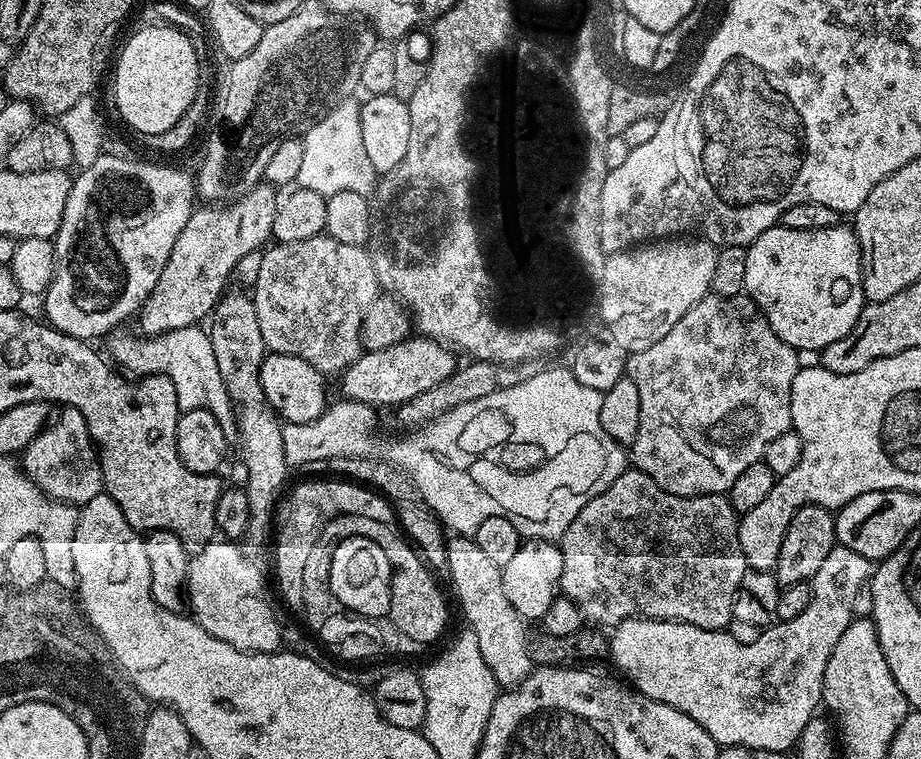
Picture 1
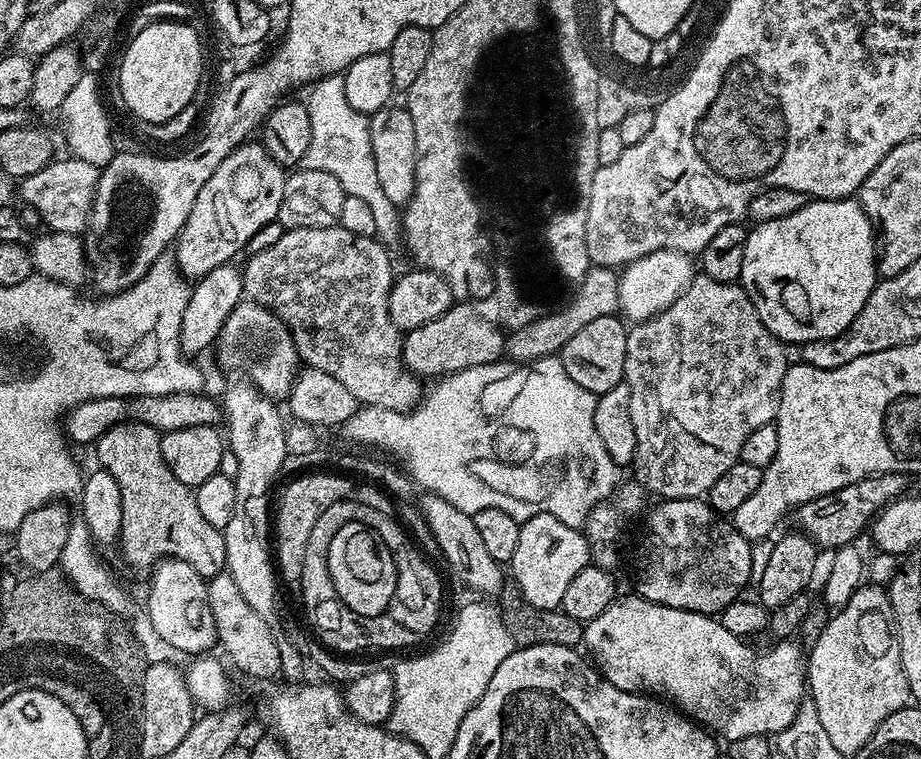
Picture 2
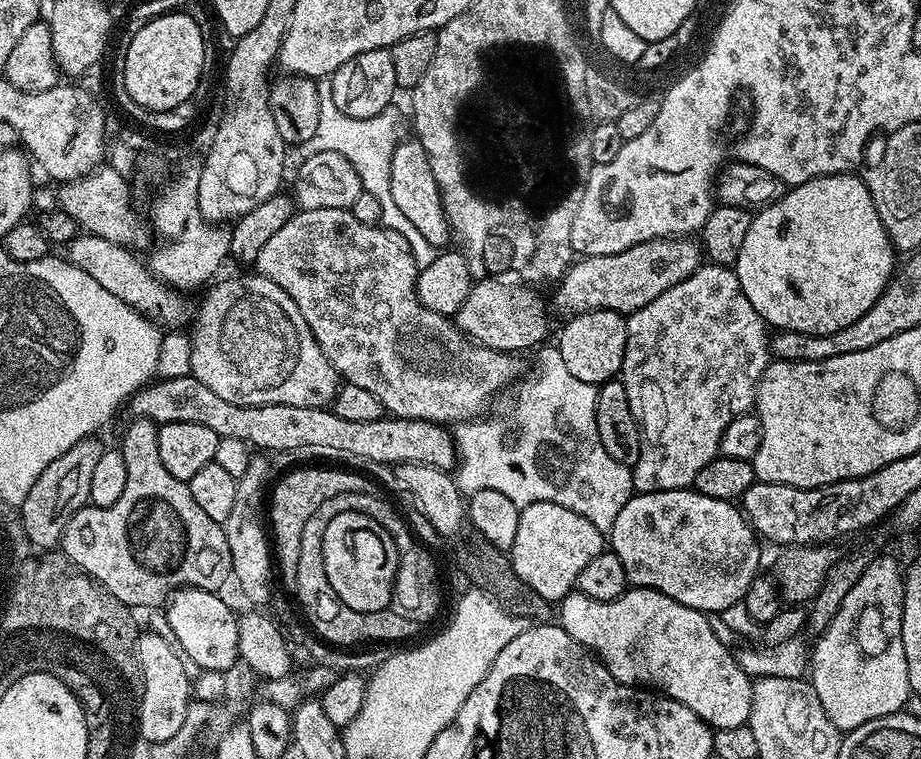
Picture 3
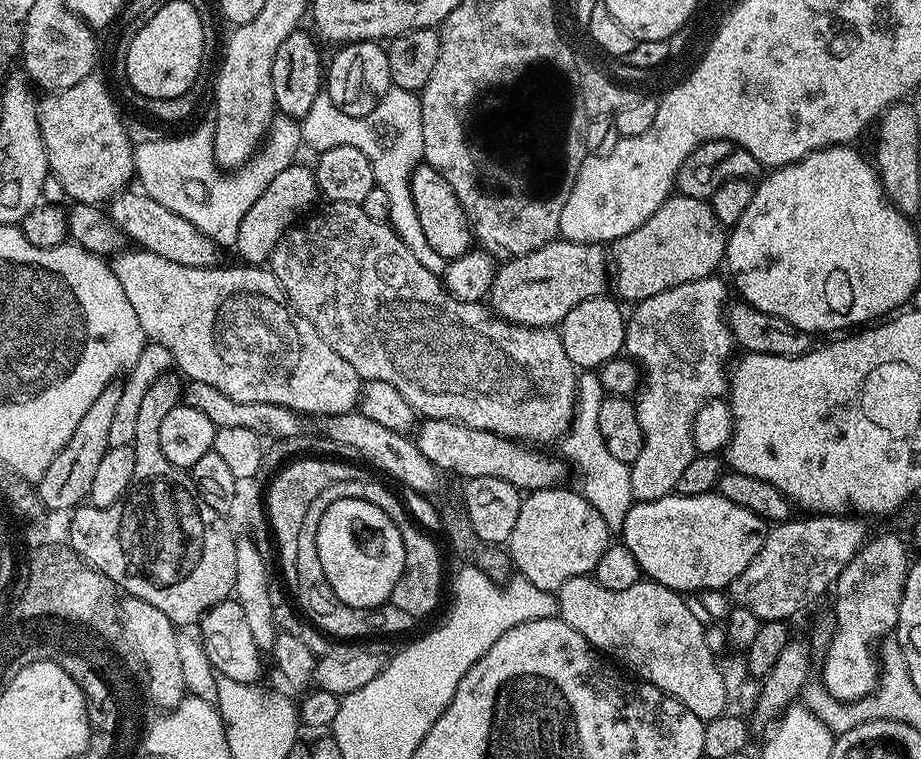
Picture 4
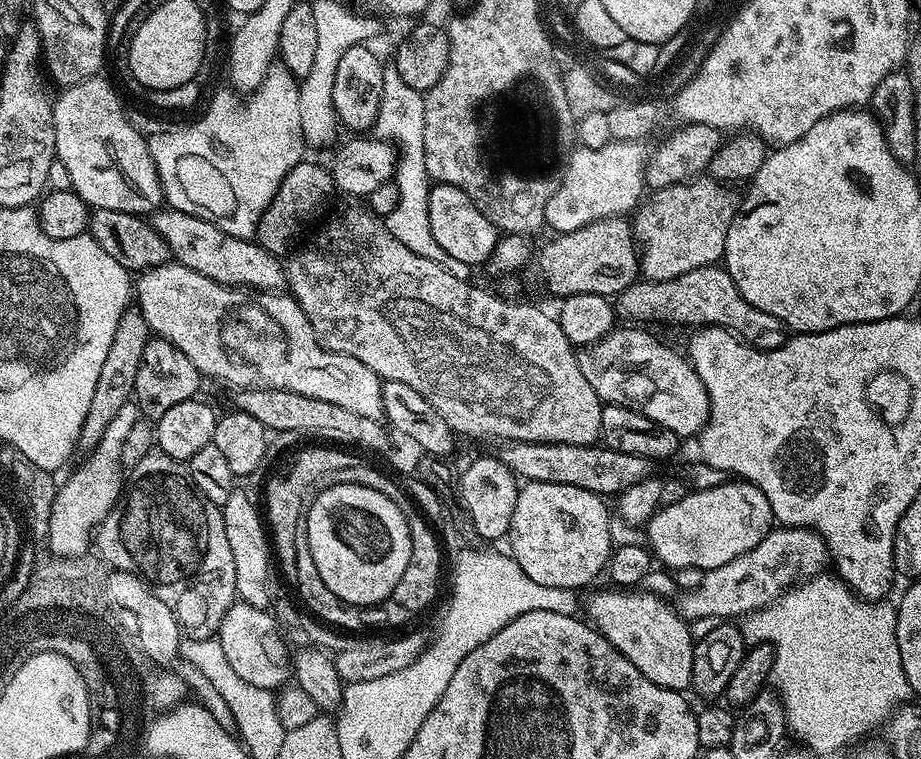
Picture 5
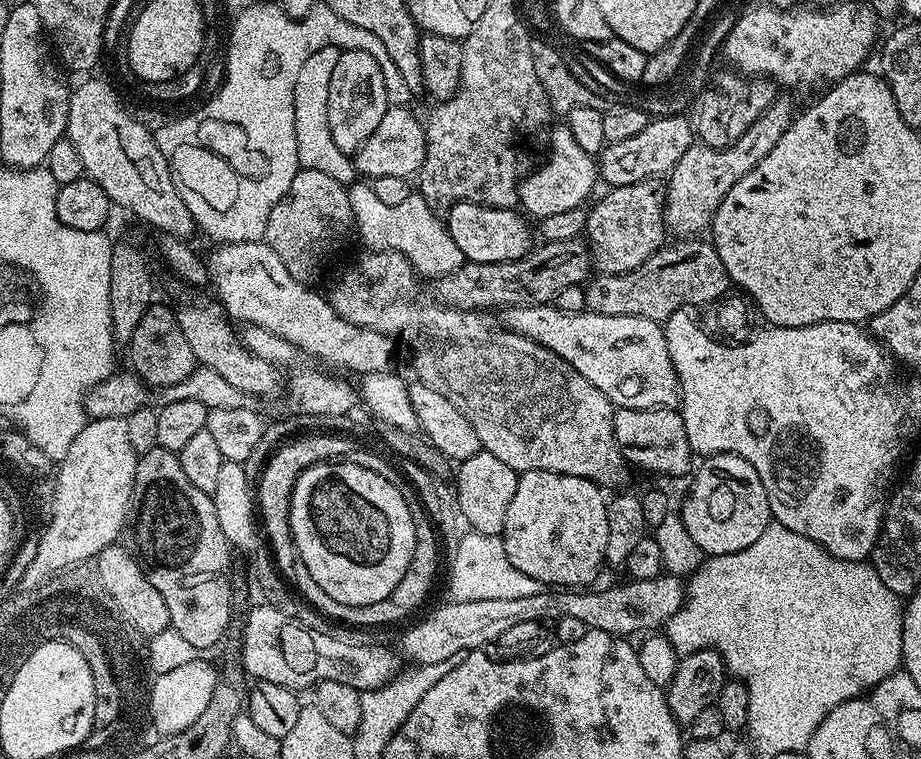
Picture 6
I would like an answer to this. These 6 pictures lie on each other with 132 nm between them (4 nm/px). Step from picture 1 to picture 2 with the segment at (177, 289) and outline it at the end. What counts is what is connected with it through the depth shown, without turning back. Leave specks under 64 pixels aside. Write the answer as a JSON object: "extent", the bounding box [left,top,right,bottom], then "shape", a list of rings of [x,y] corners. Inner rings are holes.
{"extent":[174,143,286,278],"shape":[[[242,143],[226,158],[222,158],[222,166],[218,166],[218,170],[210,174],[210,179],[206,181],[206,186],[202,186],[198,198],[194,198],[194,210],[190,210],[190,218],[185,222],[174,244],[174,259],[185,277],[199,278],[218,266],[235,261],[235,256],[247,249],[250,238],[254,238],[254,234],[258,234],[262,226],[276,220],[278,210],[282,206],[286,172],[264,144],[262,146],[252,143]]]}

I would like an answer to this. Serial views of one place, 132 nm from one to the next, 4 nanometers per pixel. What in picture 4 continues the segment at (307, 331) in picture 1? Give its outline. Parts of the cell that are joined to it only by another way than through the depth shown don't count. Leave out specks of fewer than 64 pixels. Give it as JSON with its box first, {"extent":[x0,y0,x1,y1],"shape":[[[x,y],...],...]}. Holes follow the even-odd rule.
{"extent":[270,202,578,442],"shape":[[[328,202],[323,206],[325,208],[317,207],[303,220],[293,224],[292,229],[278,242],[278,246],[274,246],[270,271],[278,278],[280,291],[298,310],[298,314],[302,314],[302,318],[306,318],[306,322],[310,322],[314,330],[318,330],[322,342],[326,342],[326,346],[330,346],[334,354],[346,358],[346,362],[354,366],[361,381],[390,382],[390,386],[394,386],[394,390],[398,390],[398,394],[402,394],[402,398],[406,398],[406,402],[410,402],[410,406],[421,417],[433,420],[459,420],[466,426],[506,436],[509,440],[536,442],[532,440],[557,439],[556,441],[559,441],[567,433],[572,425],[572,417],[576,414],[578,369],[572,365],[570,358],[566,358],[566,350],[562,347],[559,331],[552,328],[527,328],[521,324],[512,324],[508,320],[501,320],[493,313],[491,307],[483,303],[462,301],[452,296],[442,283],[441,277],[435,272],[426,270],[426,266],[422,266],[422,262],[418,262],[418,258],[410,254],[406,242],[402,242],[400,235],[392,229],[391,223],[374,222],[374,218],[366,215],[366,210],[362,210],[359,204]]]}

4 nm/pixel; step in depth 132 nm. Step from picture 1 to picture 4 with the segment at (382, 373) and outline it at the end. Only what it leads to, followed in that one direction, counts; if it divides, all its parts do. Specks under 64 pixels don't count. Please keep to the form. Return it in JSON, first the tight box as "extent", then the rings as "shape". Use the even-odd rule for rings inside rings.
{"extent":[487,238,610,328],"shape":[[[557,238],[525,256],[501,263],[496,269],[487,303],[501,320],[527,328],[559,326],[586,298],[605,295],[610,288],[610,256],[599,244],[583,244]]]}

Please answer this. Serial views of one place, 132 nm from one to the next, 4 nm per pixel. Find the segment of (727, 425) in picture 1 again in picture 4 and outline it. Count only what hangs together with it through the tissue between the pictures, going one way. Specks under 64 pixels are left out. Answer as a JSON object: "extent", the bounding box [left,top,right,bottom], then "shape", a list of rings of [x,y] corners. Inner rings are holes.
{"extent":[624,274,734,501],"shape":[[[713,274],[701,280],[686,282],[682,286],[674,286],[670,290],[662,290],[662,294],[654,294],[639,301],[633,307],[636,309],[627,317],[624,352],[638,365],[638,372],[642,377],[642,387],[634,403],[638,426],[642,426],[644,435],[642,451],[630,466],[633,501],[657,500],[675,493],[678,478],[698,455],[692,437],[692,423],[697,410],[710,400],[721,399],[729,391],[730,380],[726,375],[726,364],[724,368],[724,359],[734,349],[732,332],[726,319],[729,285],[724,285],[718,277],[719,275]]]}

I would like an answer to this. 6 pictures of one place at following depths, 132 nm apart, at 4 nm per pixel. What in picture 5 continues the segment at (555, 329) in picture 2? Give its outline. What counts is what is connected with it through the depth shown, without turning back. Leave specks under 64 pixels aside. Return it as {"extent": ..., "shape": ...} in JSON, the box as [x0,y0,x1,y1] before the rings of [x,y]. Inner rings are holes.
{"extent":[634,178,737,280],"shape":[[[693,178],[682,184],[671,184],[655,189],[635,209],[634,233],[639,248],[639,271],[646,280],[669,280],[678,278],[690,270],[696,270],[707,264],[716,264],[724,255],[726,234],[730,222],[736,216],[737,197],[732,197],[731,187],[711,178]]]}

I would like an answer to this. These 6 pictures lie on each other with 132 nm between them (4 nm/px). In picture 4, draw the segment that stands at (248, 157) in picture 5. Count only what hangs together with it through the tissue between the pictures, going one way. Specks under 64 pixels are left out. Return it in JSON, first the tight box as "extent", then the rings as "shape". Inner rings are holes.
{"extent":[132,114,294,249],"shape":[[[283,114],[277,115],[269,124],[266,139],[256,155],[242,167],[227,174],[221,171],[214,158],[211,127],[196,128],[189,136],[168,136],[165,140],[157,138],[145,144],[135,145],[132,153],[134,176],[138,184],[140,180],[139,187],[147,192],[150,198],[154,198],[154,202],[162,202],[166,210],[182,214],[182,218],[202,230],[202,234],[209,236],[221,249],[231,249],[238,238],[238,226],[242,226],[242,218],[246,218],[246,210],[250,210],[258,194],[262,194],[262,190],[266,190],[266,186],[274,182],[274,174],[282,174],[282,170],[286,170],[286,166],[293,163],[292,132],[294,136],[293,121]]]}

